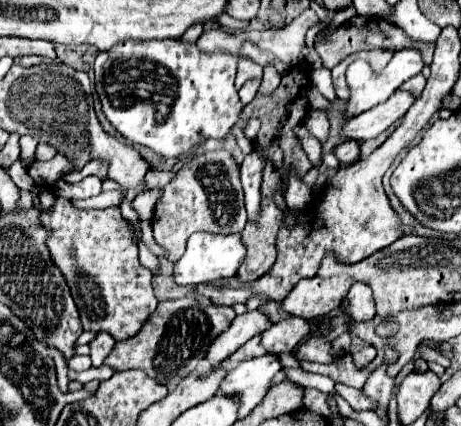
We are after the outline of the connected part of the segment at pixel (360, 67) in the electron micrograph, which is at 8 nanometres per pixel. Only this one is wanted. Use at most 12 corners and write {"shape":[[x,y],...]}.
{"shape":[[398,51],[380,73],[364,59],[346,69],[344,117],[384,103],[420,73],[422,55]]}

